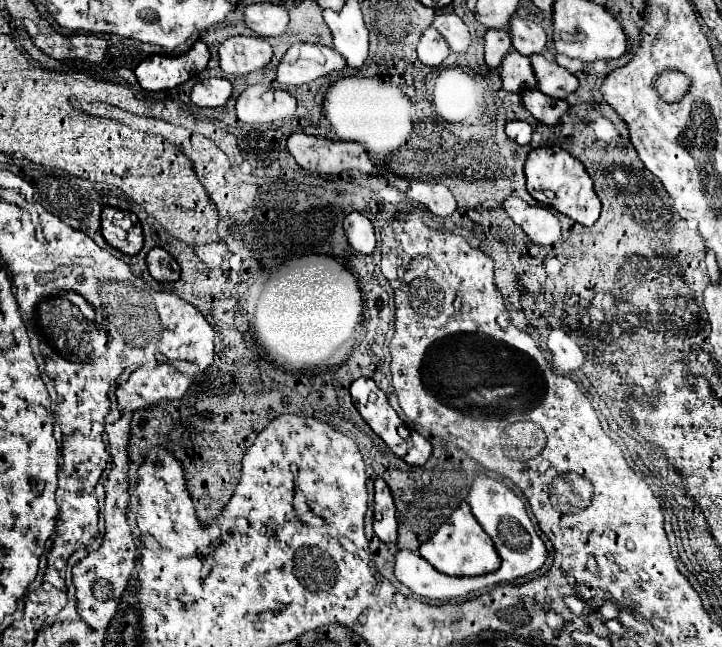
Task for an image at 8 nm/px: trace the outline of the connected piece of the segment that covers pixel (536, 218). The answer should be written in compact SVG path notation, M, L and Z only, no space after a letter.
M509 197L503 203L509 217L527 233L527 237L537 245L553 245L561 239L559 219L543 205L529 205L523 199Z

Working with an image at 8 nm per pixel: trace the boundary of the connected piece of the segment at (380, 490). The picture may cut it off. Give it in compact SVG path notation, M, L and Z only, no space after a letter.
M375 479L375 535L387 543L397 543L397 519L395 519L395 503L393 495L383 479Z

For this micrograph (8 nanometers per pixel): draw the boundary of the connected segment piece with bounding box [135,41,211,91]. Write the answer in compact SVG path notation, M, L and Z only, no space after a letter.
M199 41L185 55L179 57L151 55L143 59L135 69L135 75L145 91L173 89L189 81L193 75L201 73L207 67L209 57L209 47L203 41Z

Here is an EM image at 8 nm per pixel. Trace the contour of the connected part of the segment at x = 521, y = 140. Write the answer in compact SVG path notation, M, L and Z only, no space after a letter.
M511 121L511 123L507 123L505 133L511 139L515 139L519 145L529 145L531 135L533 135L533 127L527 121Z

